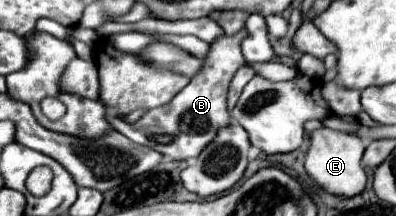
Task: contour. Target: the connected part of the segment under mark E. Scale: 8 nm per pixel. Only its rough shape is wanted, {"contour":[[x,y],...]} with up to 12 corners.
{"contour":[[321,127],[305,155],[309,179],[335,197],[361,195],[365,143]]}

